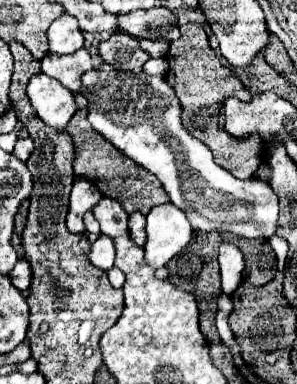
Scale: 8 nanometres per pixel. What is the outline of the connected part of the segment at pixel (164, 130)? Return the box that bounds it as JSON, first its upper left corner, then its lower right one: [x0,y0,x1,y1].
[82,70,278,238]

